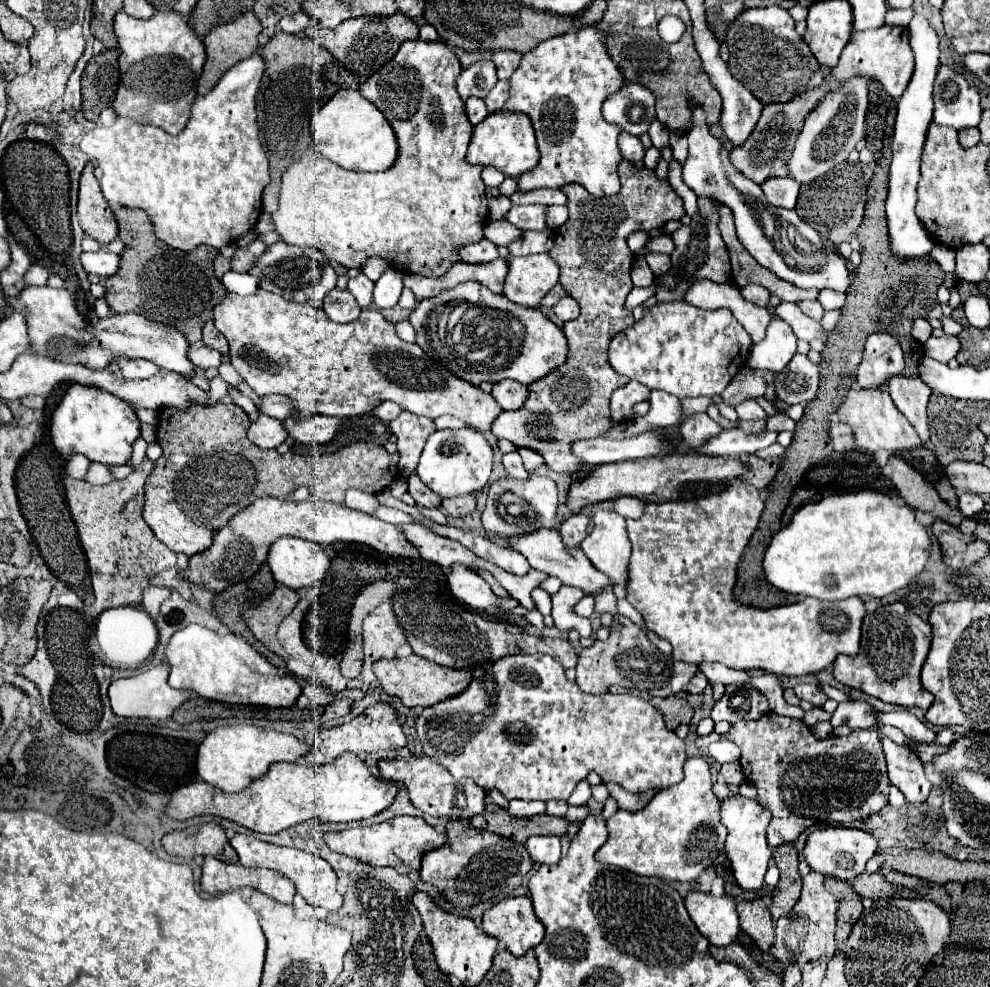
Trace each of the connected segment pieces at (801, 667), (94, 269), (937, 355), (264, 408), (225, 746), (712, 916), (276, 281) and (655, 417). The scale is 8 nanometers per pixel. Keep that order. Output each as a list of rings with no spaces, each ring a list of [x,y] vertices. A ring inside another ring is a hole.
[[[738,481],[734,485],[730,485],[728,489],[724,489],[722,493],[705,494],[702,496],[691,498],[690,501],[678,499],[678,501],[666,501],[666,503],[648,503],[644,515],[640,519],[626,519],[628,525],[628,537],[632,541],[632,557],[630,557],[630,579],[628,579],[628,593],[626,599],[642,613],[646,625],[656,631],[662,639],[670,641],[674,647],[674,659],[680,659],[684,663],[702,663],[702,661],[710,661],[710,663],[724,663],[726,667],[732,669],[762,669],[774,675],[786,675],[786,677],[804,677],[804,675],[812,675],[818,671],[824,671],[828,665],[834,663],[834,659],[844,653],[844,655],[856,655],[860,649],[860,631],[862,631],[862,619],[866,615],[866,607],[864,601],[860,597],[850,597],[844,601],[820,601],[820,599],[812,599],[806,597],[794,605],[784,605],[784,607],[772,607],[772,609],[754,609],[754,607],[746,607],[734,601],[732,597],[732,589],[734,589],[734,581],[736,581],[736,567],[740,561],[740,555],[744,551],[744,547],[748,545],[748,539],[752,537],[752,533],[756,531],[760,513],[764,509],[764,499],[762,493],[754,487],[748,485],[744,481]]]
[[[100,247],[94,253],[82,253],[80,259],[82,259],[82,267],[86,269],[86,273],[100,275],[102,279],[114,275],[118,265],[120,265],[120,257],[110,253],[110,251],[106,251],[104,247]]]
[[[950,335],[930,337],[926,341],[924,349],[926,349],[928,357],[932,357],[932,359],[936,359],[940,363],[948,363],[960,351],[960,341],[956,337],[950,337]]]
[[[264,395],[264,397],[260,397],[258,411],[268,415],[268,417],[280,419],[280,421],[296,415],[296,409],[292,407],[292,403],[288,403],[288,399],[284,399],[284,395]]]
[[[224,725],[214,729],[198,745],[196,773],[202,781],[226,791],[236,793],[244,789],[252,779],[258,779],[276,761],[296,761],[308,753],[308,747],[294,735],[262,729],[256,725]]]
[[[690,891],[684,901],[690,919],[712,945],[724,947],[736,939],[740,925],[732,897],[712,897],[702,891]]]
[[[284,241],[270,245],[254,269],[250,269],[250,273],[260,279],[262,289],[294,303],[308,303],[316,309],[322,309],[322,299],[336,287],[336,273],[328,259],[324,259],[324,253],[318,251],[318,247],[294,247]]]
[[[652,391],[648,401],[650,401],[650,411],[644,417],[632,417],[626,423],[620,423],[618,427],[614,427],[610,433],[606,433],[602,437],[628,439],[628,437],[636,437],[644,431],[678,425],[678,421],[680,421],[680,401],[676,397],[662,393],[662,391]]]

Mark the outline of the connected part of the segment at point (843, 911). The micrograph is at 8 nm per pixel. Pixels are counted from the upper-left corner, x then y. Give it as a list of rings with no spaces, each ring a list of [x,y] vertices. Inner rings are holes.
[[[826,877],[824,879],[824,887],[838,897],[838,911],[836,911],[836,919],[838,919],[838,929],[836,929],[836,939],[844,939],[850,935],[850,927],[858,921],[860,913],[862,913],[862,901],[860,897],[852,891],[852,887],[844,881],[838,881],[834,877]]]

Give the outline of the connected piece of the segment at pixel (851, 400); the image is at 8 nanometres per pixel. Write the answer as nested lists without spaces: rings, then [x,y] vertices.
[[[854,389],[854,391],[850,391],[844,399],[844,403],[838,407],[838,417],[840,417],[840,421],[848,423],[854,429],[856,445],[868,453],[874,453],[878,449],[896,453],[896,451],[904,451],[904,449],[922,445],[916,429],[908,423],[908,419],[904,419],[904,415],[900,415],[896,405],[892,403],[892,397],[884,389]]]

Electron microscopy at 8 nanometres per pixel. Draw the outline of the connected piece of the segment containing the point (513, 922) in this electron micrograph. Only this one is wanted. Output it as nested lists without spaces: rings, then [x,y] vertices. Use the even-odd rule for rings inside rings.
[[[510,897],[482,915],[482,931],[496,937],[506,949],[520,957],[544,939],[544,925],[536,921],[528,897]]]

